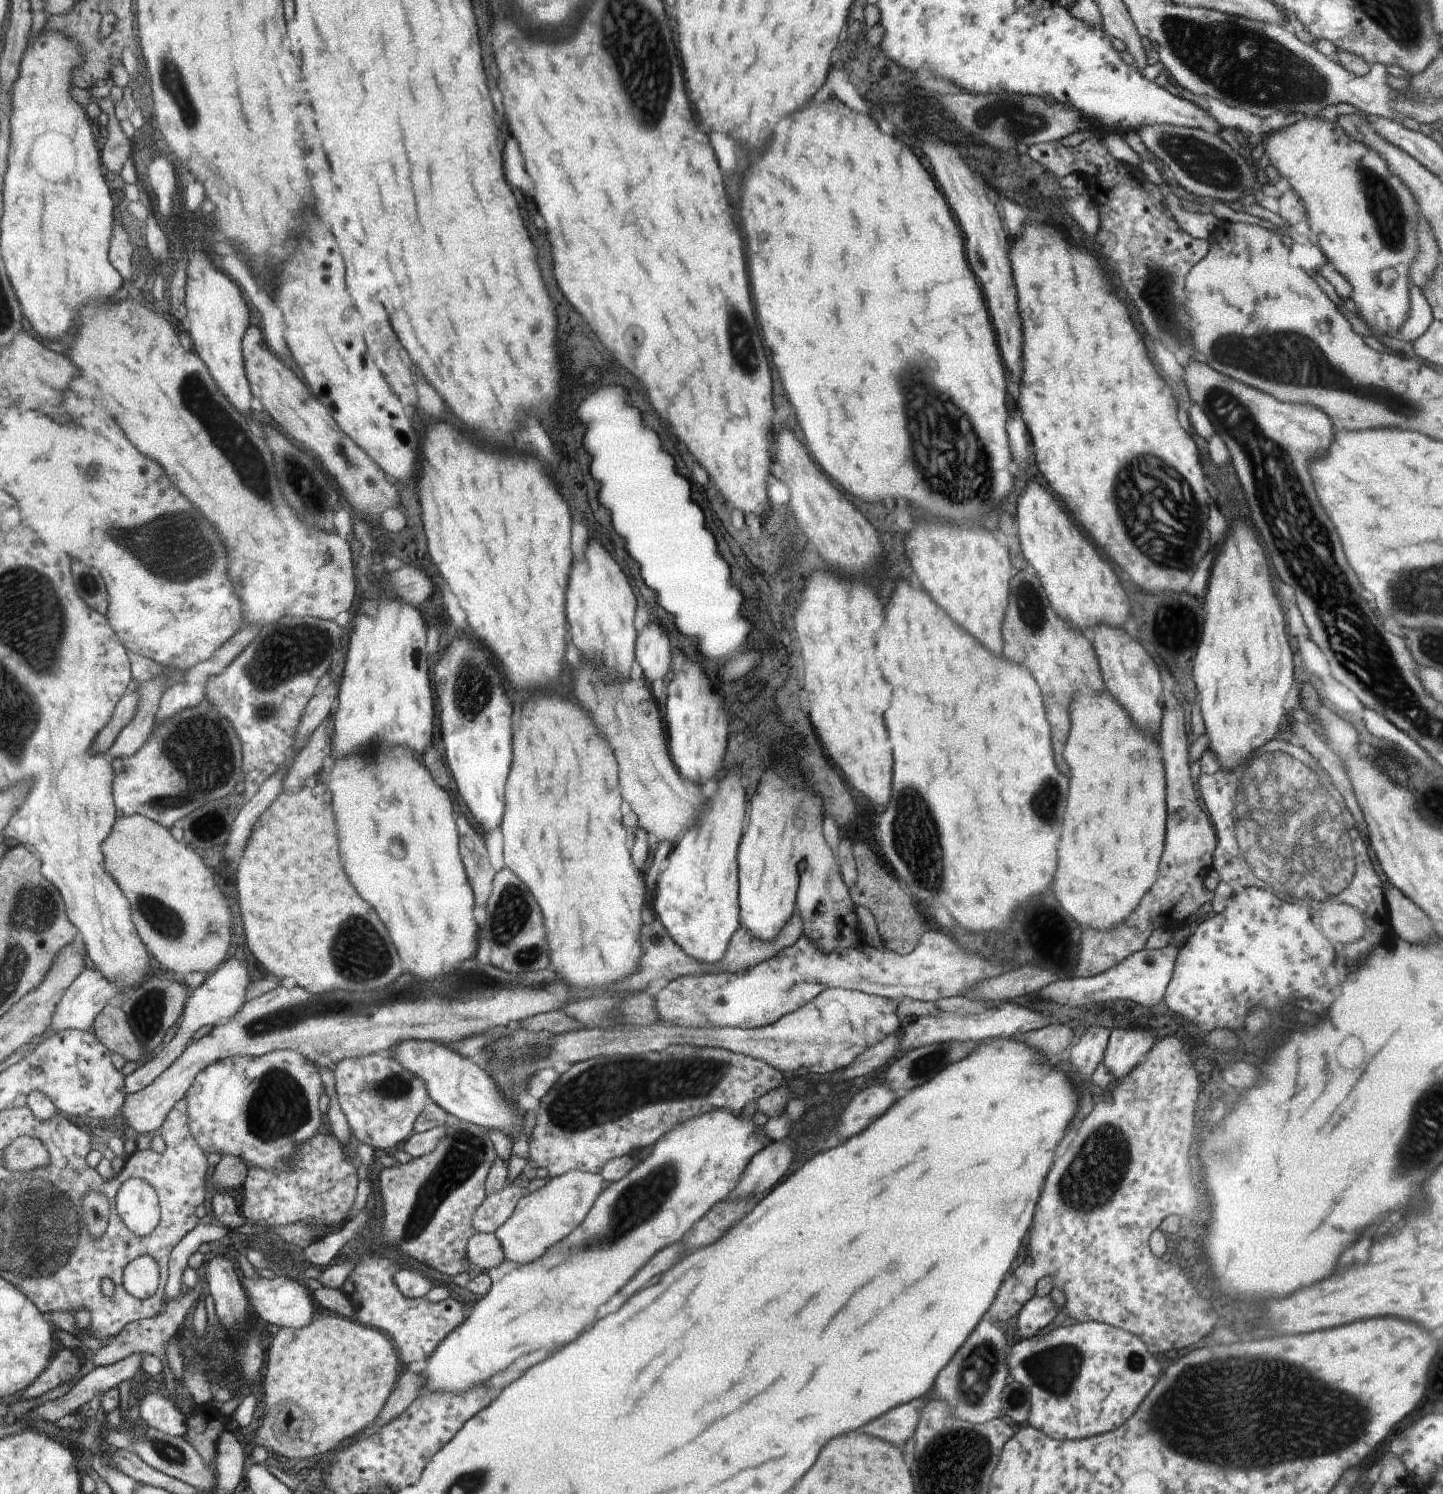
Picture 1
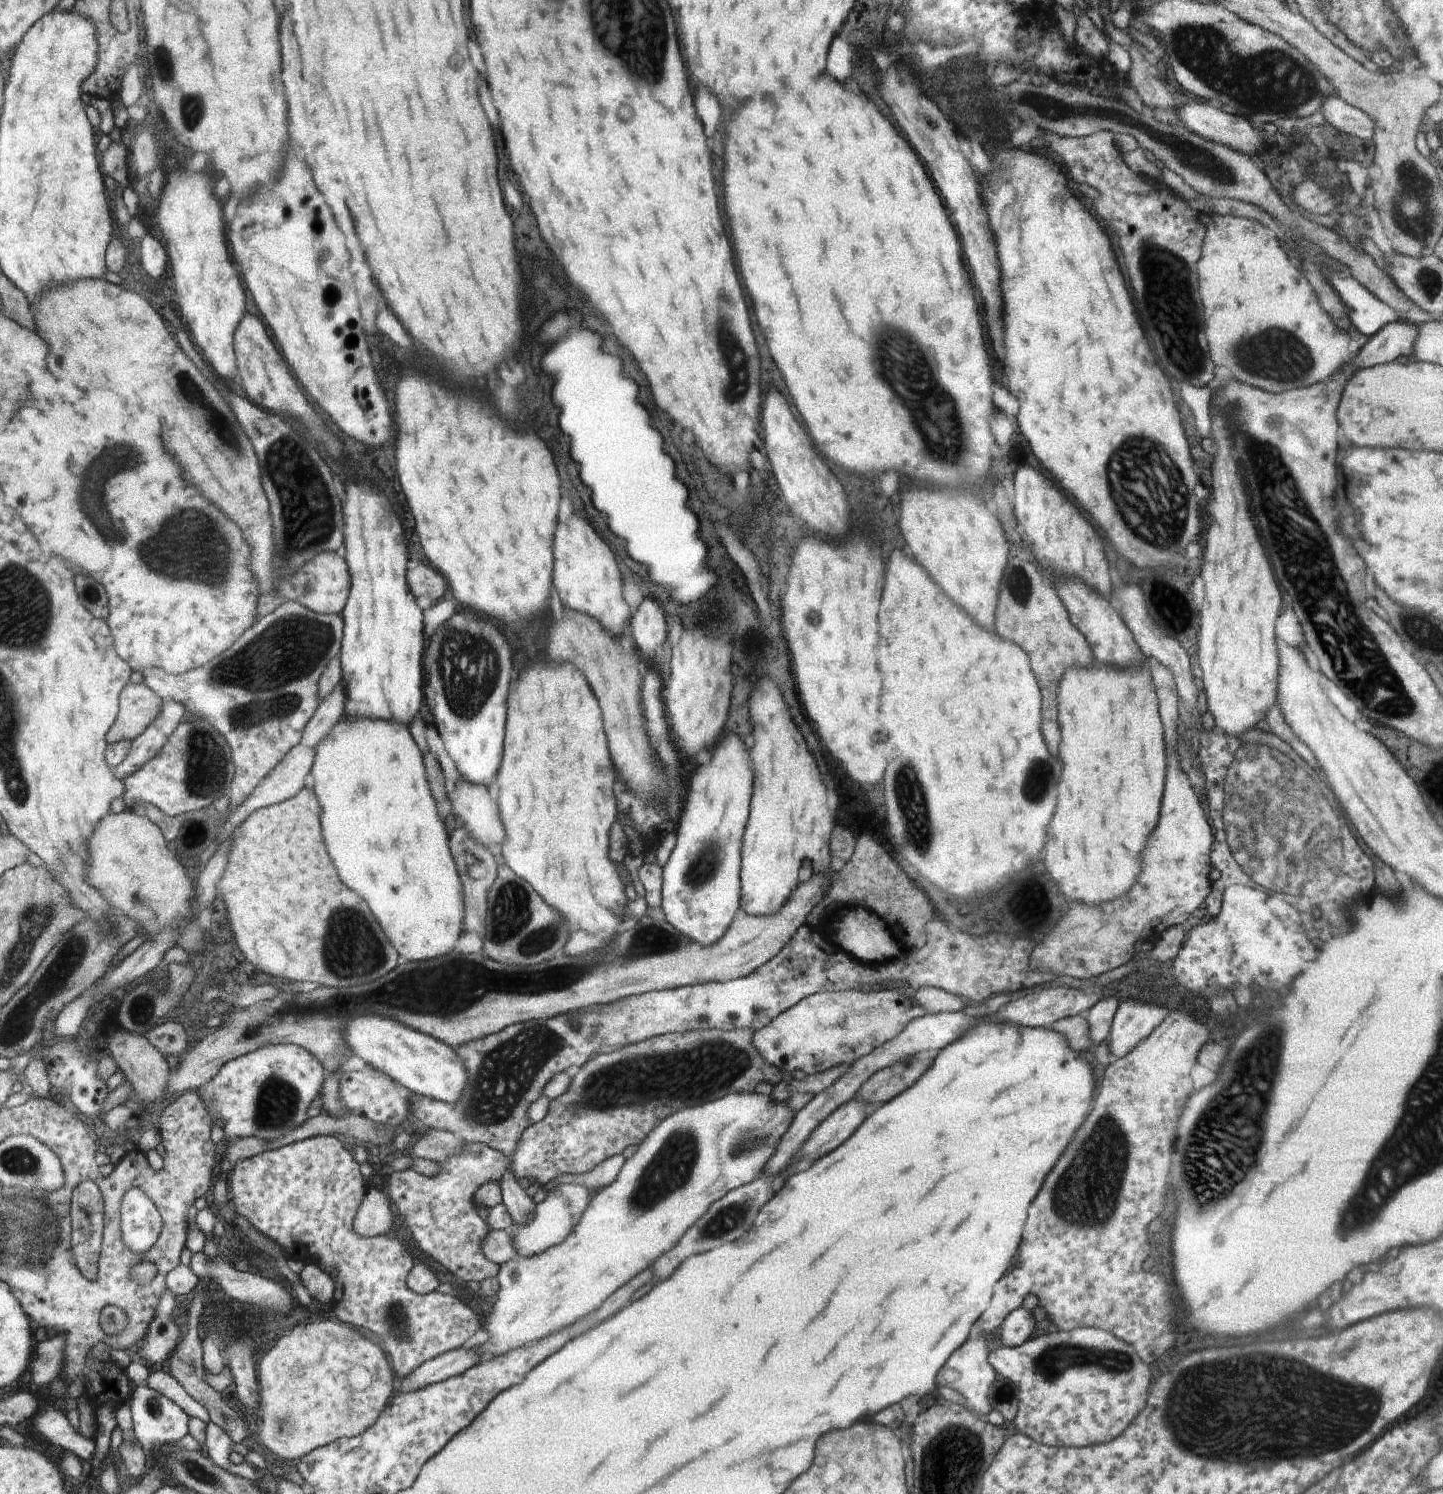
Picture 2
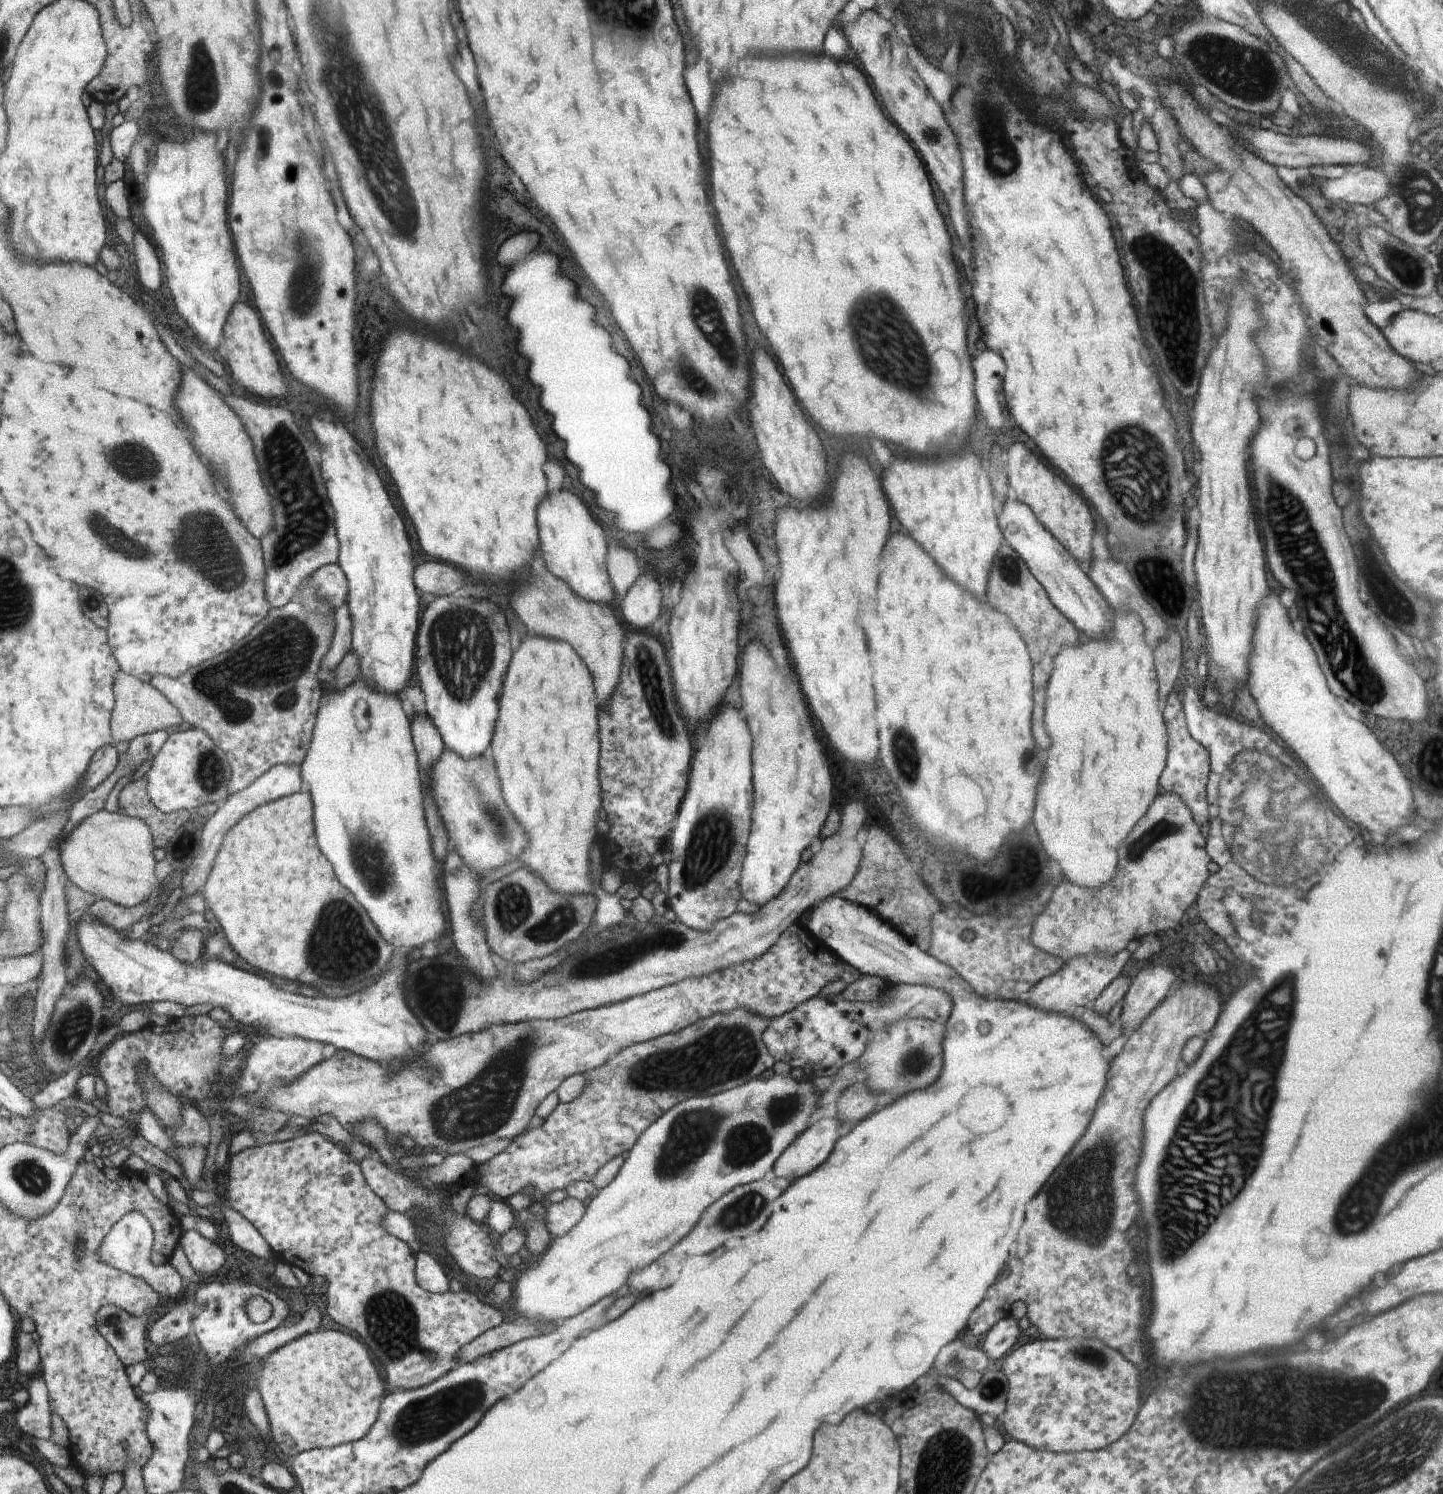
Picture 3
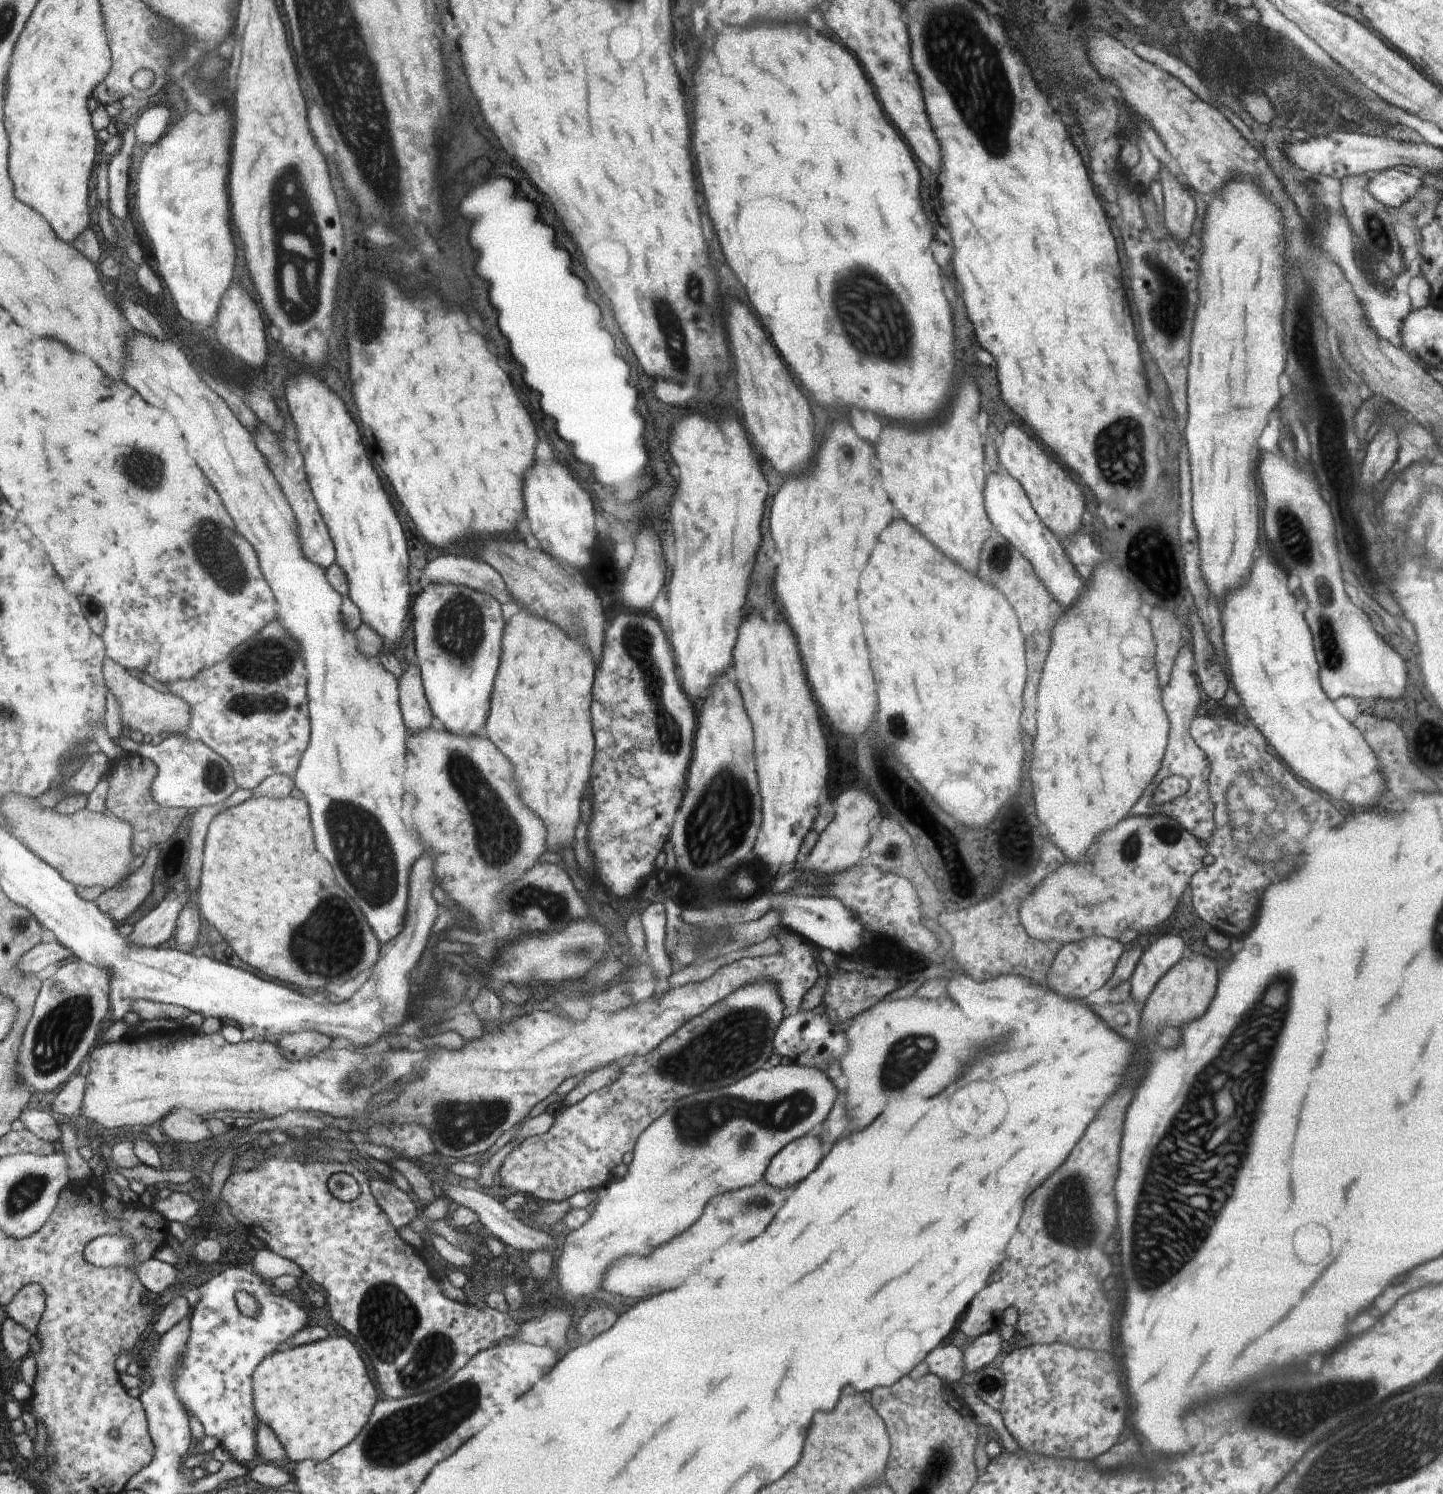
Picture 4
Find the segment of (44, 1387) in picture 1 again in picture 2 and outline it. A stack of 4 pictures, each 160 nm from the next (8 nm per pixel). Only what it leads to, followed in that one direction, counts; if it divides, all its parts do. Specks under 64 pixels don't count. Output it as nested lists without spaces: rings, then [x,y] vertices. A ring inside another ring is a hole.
[[[63,1335],[36,1344],[36,1354],[30,1371],[38,1386],[46,1386],[60,1378],[64,1345]]]

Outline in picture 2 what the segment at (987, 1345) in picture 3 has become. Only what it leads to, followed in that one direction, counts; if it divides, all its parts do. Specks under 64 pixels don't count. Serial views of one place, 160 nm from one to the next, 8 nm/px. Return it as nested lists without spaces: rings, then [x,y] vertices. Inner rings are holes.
[[[1017,1308],[1014,1312],[1009,1312],[1000,1325],[1000,1342],[1004,1347],[1024,1344],[1034,1332],[1034,1320],[1027,1308]]]

